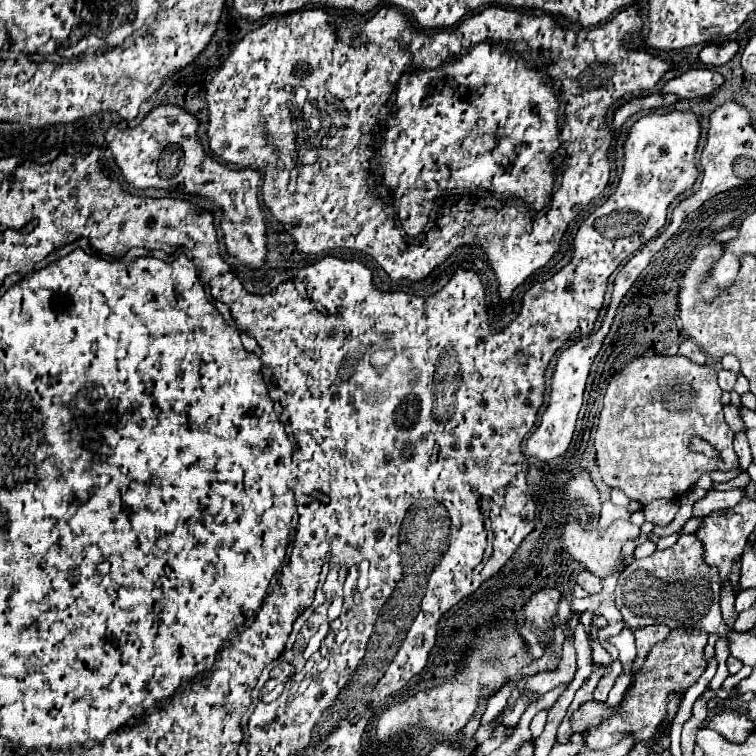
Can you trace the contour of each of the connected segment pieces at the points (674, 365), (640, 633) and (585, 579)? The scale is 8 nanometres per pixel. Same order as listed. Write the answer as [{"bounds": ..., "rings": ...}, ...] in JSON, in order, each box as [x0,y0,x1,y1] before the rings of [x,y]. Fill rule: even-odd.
[{"bounds":[596,355,738,505],"rings":[[[650,355],[650,357],[638,357],[634,359],[632,363],[628,363],[608,385],[606,393],[604,393],[604,407],[602,407],[602,413],[600,413],[600,421],[598,421],[598,429],[596,429],[596,463],[600,467],[600,475],[604,479],[604,483],[608,487],[620,487],[630,499],[636,499],[640,501],[642,505],[648,505],[650,501],[662,497],[662,499],[674,499],[674,497],[680,497],[684,495],[696,481],[702,473],[708,473],[708,471],[714,471],[714,469],[720,469],[720,471],[730,471],[730,469],[736,469],[738,467],[738,457],[732,449],[732,437],[734,437],[734,431],[728,427],[728,423],[724,421],[724,413],[722,413],[722,403],[720,403],[720,395],[722,395],[722,389],[718,387],[718,381],[716,381],[716,369],[708,367],[708,365],[698,365],[682,355],[674,355],[674,357],[668,357],[668,355]],[[692,435],[700,435],[704,441],[712,443],[716,447],[716,451],[720,453],[718,459],[708,459],[704,455],[698,455],[698,453],[692,453],[688,449],[688,443],[690,443],[690,437]]]},{"bounds":[632,625,668,675],"rings":[[[652,625],[652,627],[642,627],[642,629],[634,631],[638,655],[632,661],[632,675],[636,675],[638,667],[642,667],[642,659],[646,659],[650,647],[654,647],[654,643],[666,639],[666,635],[668,635],[668,627],[666,625]]]},{"bounds":[576,569,602,593],"rings":[[[582,569],[582,571],[578,573],[576,583],[578,583],[580,587],[584,587],[588,593],[598,593],[598,591],[602,589],[602,581],[600,581],[594,573],[590,573],[590,571],[586,571],[586,569]]]}]

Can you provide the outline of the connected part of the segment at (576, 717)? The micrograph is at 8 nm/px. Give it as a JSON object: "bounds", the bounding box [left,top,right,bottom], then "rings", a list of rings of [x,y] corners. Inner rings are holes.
{"bounds":[572,701,618,733],"rings":[[[588,701],[584,703],[572,717],[572,733],[582,733],[586,727],[590,725],[598,725],[606,719],[610,719],[612,715],[618,713],[618,705],[616,707],[610,707],[608,703],[600,703],[600,701]]]}

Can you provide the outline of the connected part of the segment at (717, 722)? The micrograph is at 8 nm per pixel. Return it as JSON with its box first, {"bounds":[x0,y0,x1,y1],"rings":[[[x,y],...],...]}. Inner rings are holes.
{"bounds":[702,709,754,743],"rings":[[[730,709],[716,711],[712,717],[708,717],[704,721],[702,727],[718,731],[722,737],[726,737],[728,741],[734,741],[734,743],[742,743],[754,731],[754,723],[748,721],[746,715],[742,715],[738,711],[730,711]]]}

